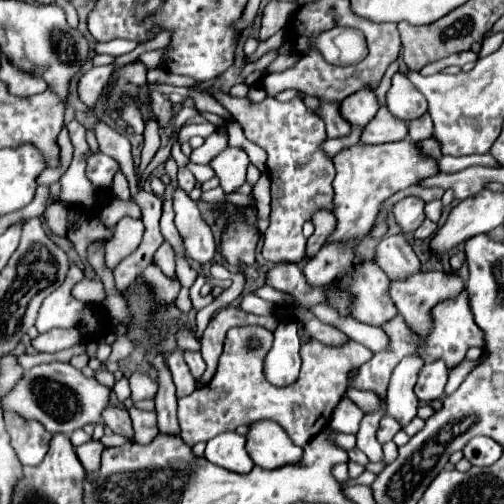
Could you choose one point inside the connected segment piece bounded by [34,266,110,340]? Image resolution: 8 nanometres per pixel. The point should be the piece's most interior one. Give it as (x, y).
(60, 310)

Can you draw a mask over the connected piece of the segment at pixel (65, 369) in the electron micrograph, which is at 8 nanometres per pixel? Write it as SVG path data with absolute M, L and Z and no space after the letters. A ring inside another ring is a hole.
M48 362L28 370L16 388L6 396L2 406L18 412L26 420L38 420L52 434L72 434L86 424L100 422L104 408L110 404L110 394L112 390L108 386L82 376L82 372L72 368L68 362Z

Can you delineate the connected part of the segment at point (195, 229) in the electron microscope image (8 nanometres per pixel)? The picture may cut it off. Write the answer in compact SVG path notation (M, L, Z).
M176 190L174 194L174 212L176 212L176 228L184 238L184 246L190 258L198 262L210 262L216 252L216 244L208 224L200 218L200 210L194 200L188 198L184 190Z

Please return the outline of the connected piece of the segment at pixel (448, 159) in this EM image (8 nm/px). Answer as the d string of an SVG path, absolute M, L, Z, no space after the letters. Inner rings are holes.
M484 154L484 156L462 156L462 158L452 158L452 156L442 156L440 158L440 172L458 172L464 170L468 166L490 166L490 168L498 168L502 166L492 154Z

